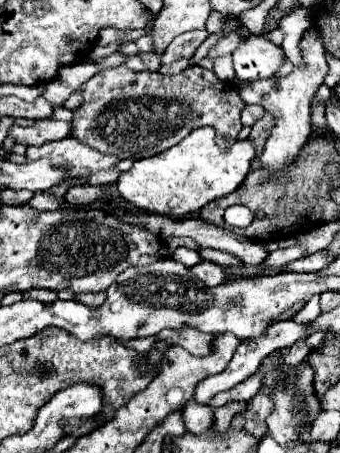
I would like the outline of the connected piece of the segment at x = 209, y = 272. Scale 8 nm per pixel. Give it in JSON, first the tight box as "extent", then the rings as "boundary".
{"extent":[190,261,226,287],"boundary":[[[200,261],[198,265],[190,267],[190,271],[192,271],[198,279],[202,279],[206,285],[210,285],[210,287],[220,285],[220,283],[224,283],[224,279],[226,279],[224,269],[222,269],[220,265],[216,265],[216,263],[212,263],[212,261]]]}

